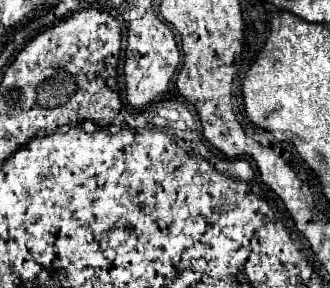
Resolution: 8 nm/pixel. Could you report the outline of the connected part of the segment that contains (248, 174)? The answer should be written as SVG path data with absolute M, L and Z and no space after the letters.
M235 160L235 178L247 183L250 183L254 180L254 171L247 160Z

